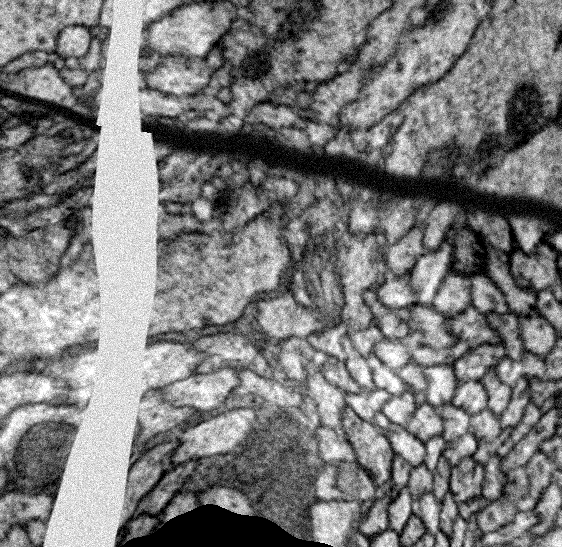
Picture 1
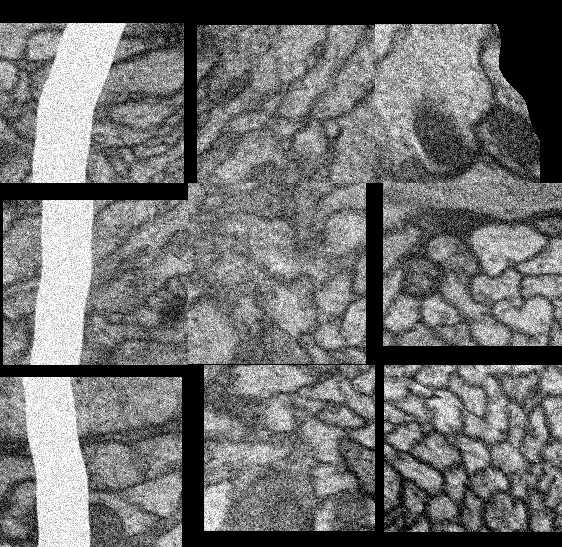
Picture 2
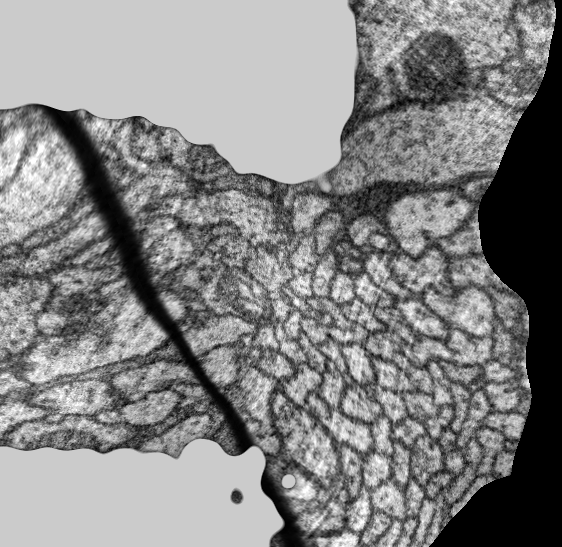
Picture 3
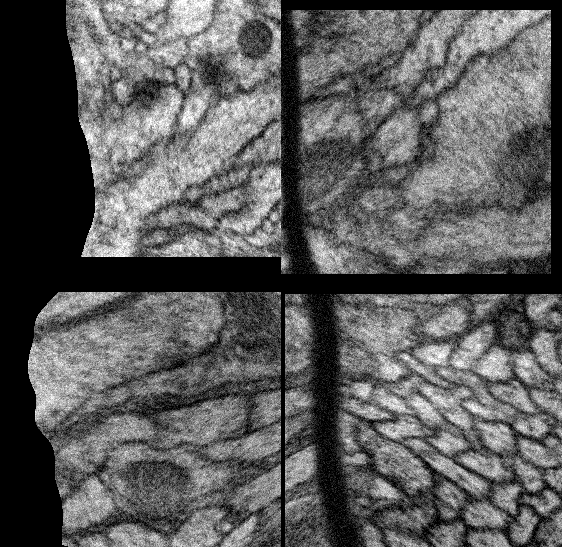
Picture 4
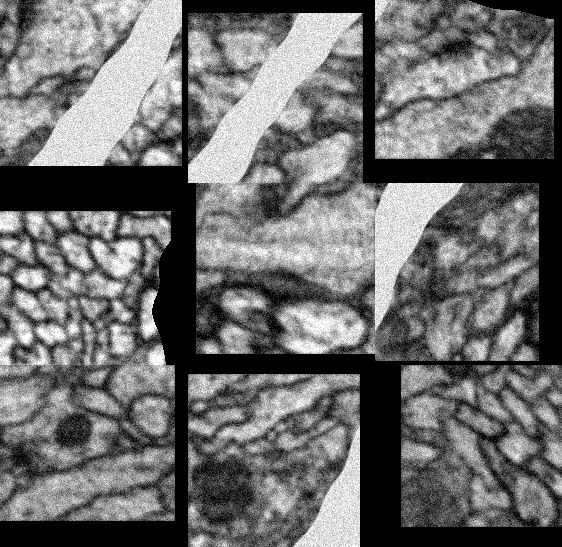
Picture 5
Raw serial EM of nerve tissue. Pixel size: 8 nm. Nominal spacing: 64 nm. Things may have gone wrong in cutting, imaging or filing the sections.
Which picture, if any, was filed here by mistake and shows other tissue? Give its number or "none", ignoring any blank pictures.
none

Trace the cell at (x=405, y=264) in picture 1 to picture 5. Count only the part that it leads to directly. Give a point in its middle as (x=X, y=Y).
(x=488, y=307)

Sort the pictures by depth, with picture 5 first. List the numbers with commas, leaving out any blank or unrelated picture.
5, 4, 3, 2, 1

